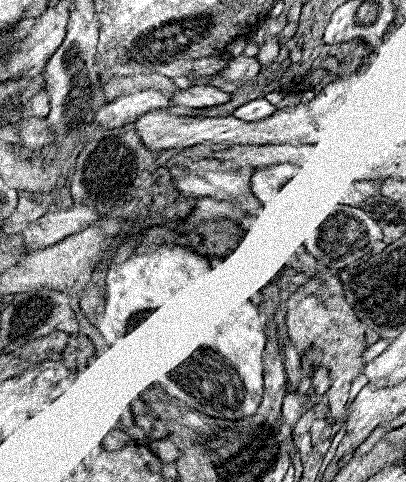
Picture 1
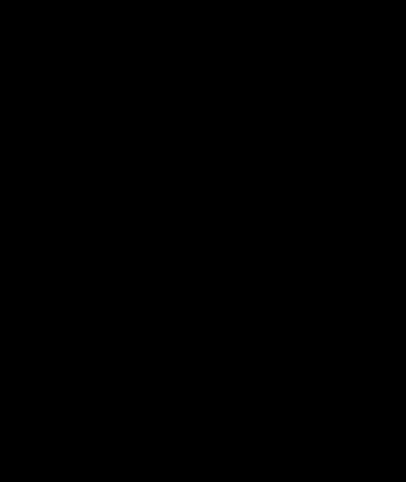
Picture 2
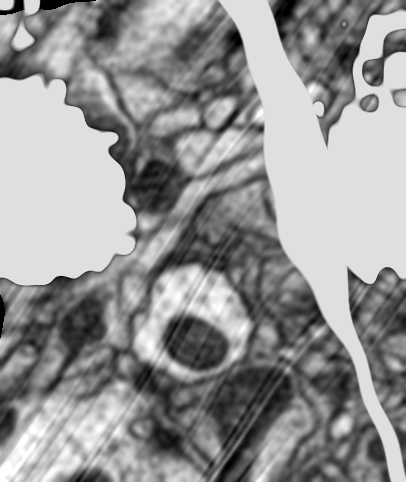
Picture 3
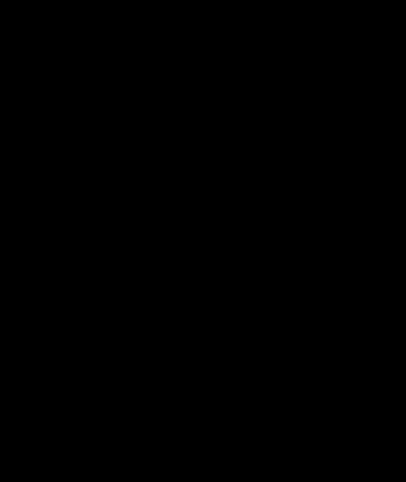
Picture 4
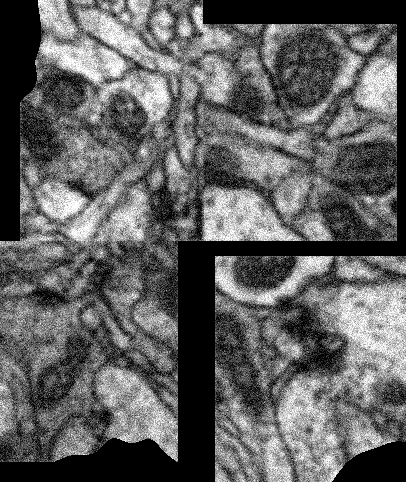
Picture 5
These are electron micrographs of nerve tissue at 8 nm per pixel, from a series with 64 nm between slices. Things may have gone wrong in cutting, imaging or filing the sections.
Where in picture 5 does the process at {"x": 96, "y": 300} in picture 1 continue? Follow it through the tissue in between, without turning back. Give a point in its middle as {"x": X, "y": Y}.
{"x": 288, "y": 199}

